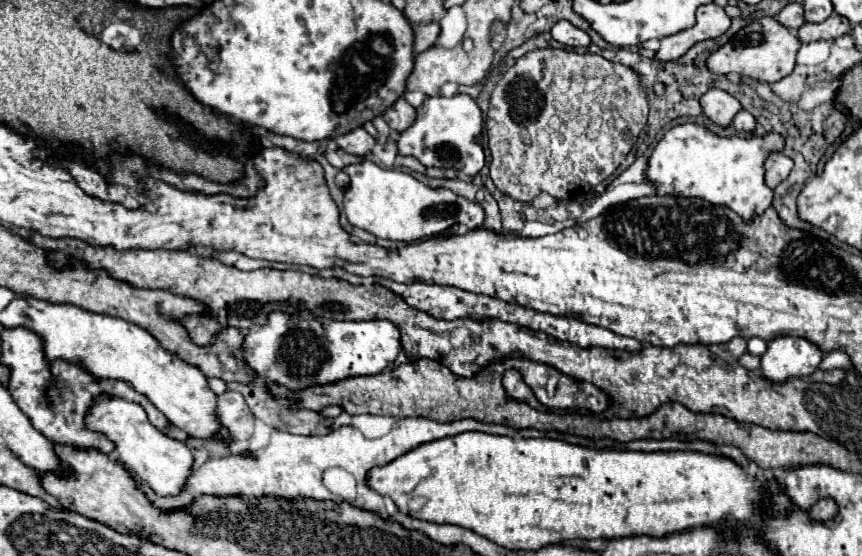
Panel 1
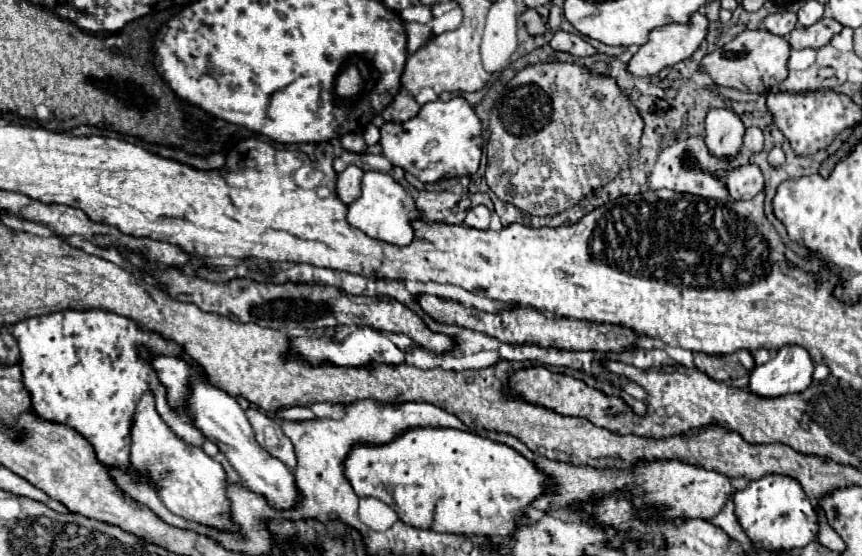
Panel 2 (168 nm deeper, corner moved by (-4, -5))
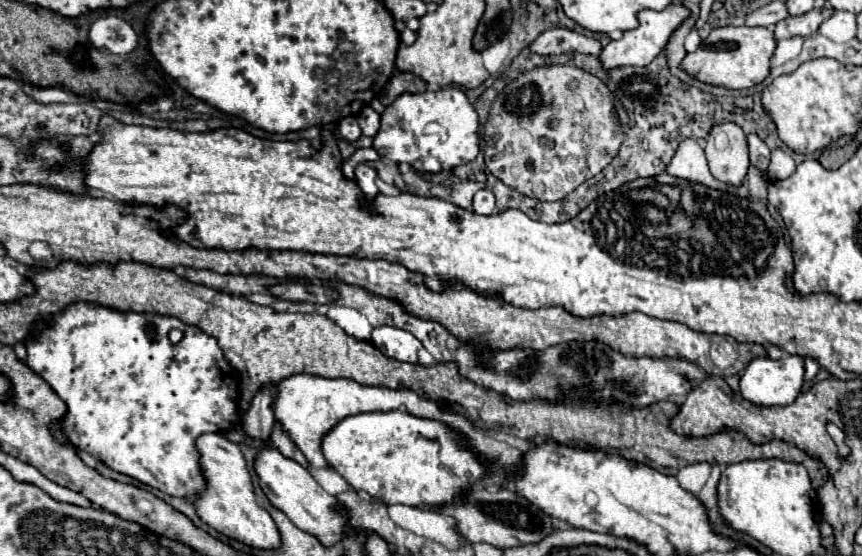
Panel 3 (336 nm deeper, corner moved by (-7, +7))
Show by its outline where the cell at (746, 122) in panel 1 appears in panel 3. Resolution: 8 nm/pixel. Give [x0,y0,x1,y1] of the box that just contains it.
[747,135,771,179]

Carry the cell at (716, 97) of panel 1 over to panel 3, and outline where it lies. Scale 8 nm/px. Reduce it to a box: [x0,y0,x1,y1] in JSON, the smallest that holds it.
[705,123,749,187]

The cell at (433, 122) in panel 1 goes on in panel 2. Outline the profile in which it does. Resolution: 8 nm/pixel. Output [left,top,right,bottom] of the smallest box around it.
[380,97,482,183]

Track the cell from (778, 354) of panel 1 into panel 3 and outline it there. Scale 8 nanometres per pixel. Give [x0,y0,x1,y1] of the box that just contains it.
[739,355,805,407]

